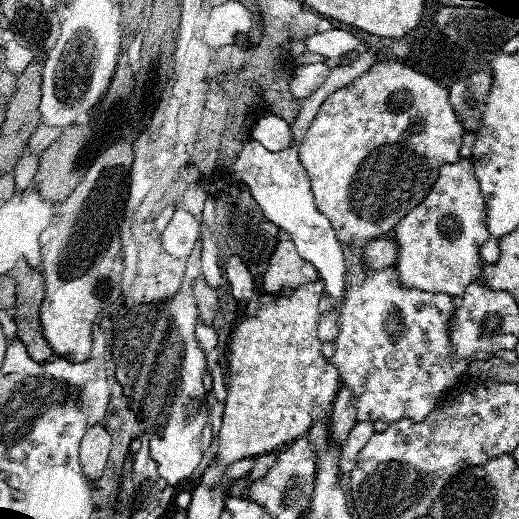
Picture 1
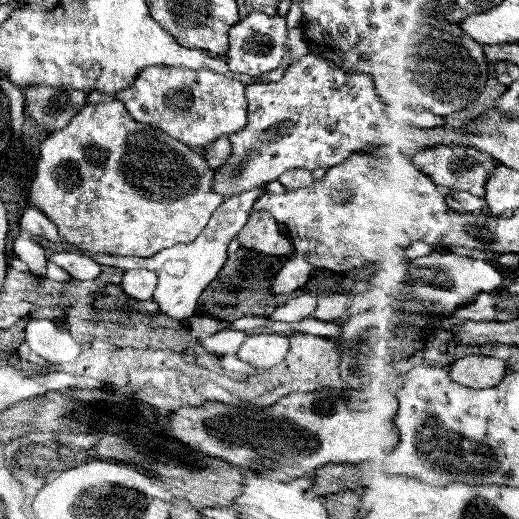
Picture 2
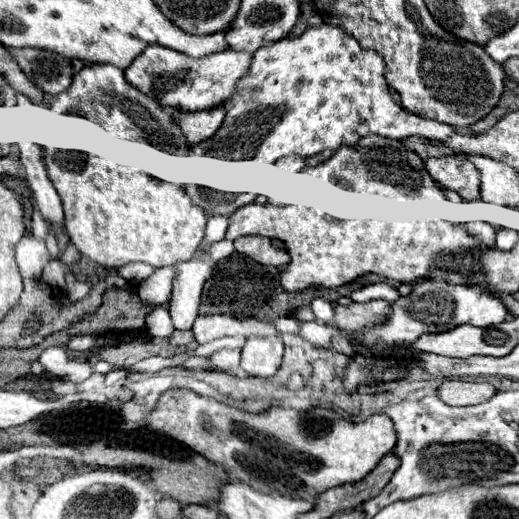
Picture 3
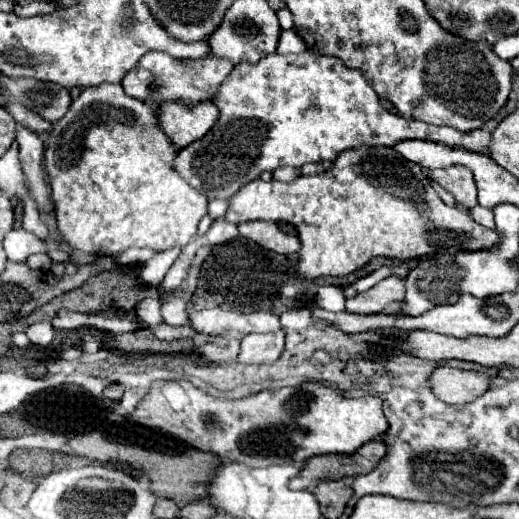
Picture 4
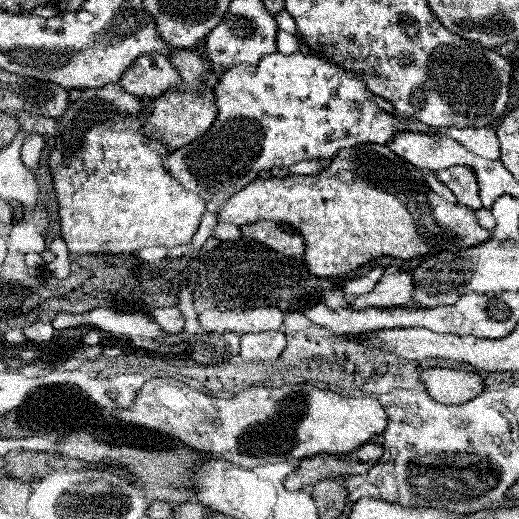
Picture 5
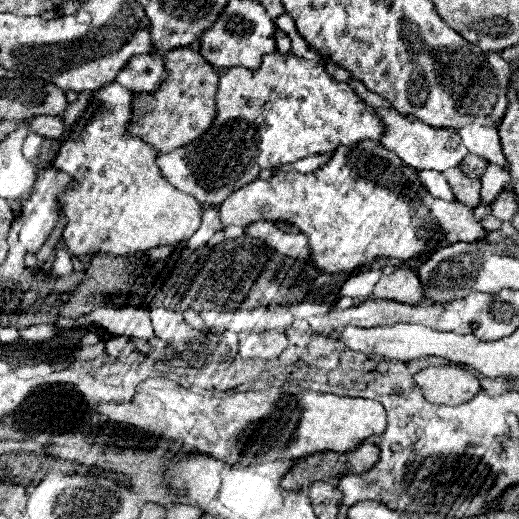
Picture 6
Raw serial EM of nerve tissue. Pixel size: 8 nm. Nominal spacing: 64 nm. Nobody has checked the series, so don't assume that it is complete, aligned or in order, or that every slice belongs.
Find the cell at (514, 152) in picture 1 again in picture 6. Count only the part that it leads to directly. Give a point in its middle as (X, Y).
(84, 52)

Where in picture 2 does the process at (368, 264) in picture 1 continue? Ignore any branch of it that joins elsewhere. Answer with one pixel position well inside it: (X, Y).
(217, 155)

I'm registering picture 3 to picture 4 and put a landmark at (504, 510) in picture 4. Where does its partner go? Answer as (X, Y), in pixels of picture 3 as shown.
(510, 494)

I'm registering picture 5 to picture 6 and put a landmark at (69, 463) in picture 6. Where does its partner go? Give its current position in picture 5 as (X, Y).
(69, 463)

